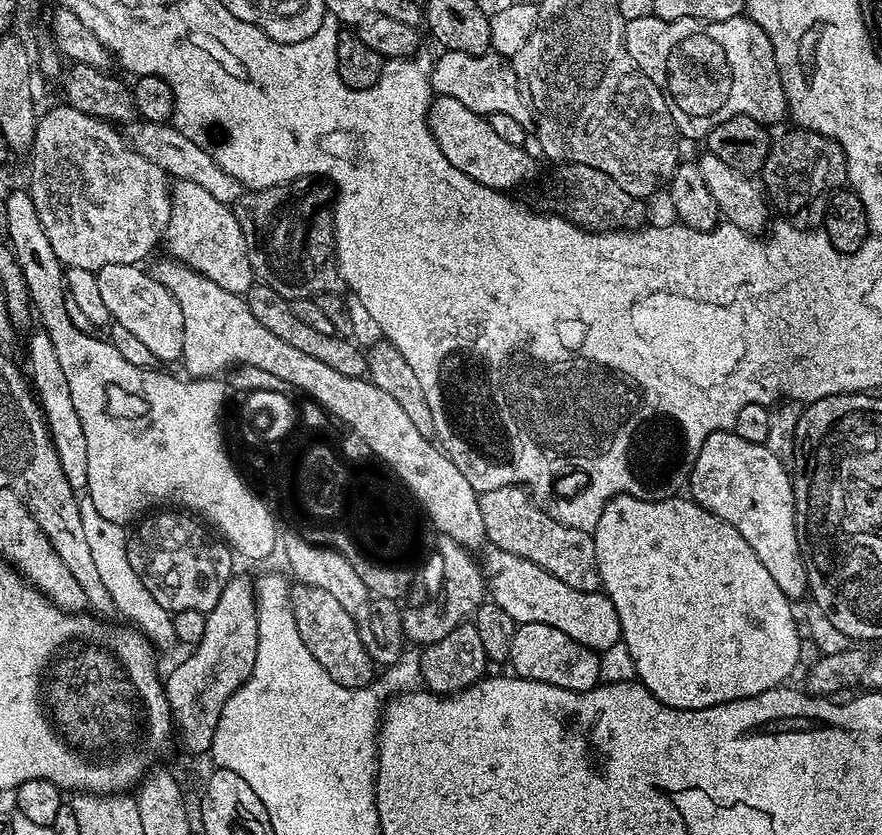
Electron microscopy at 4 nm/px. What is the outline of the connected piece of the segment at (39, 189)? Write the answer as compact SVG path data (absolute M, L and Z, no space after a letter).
M60 102L57 108L52 108L48 113L41 115L36 121L36 133L30 147L32 154L32 185L27 185L26 191L32 195L34 206L38 209L38 219L42 222L42 230L46 230L46 238L50 238L50 246L54 254L58 254L61 264L65 269L77 268L78 270L90 270L96 273L102 266L114 266L115 264L140 264L157 247L161 247L166 226L172 221L172 194L170 191L169 177L165 176L150 158L142 158L132 149L131 144L109 121L101 120L98 116L82 114L82 110L74 110L66 102Z

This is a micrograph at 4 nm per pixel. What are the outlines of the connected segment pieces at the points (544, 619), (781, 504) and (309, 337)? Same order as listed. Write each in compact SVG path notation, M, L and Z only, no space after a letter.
M489 547L487 551L482 556L487 595L491 603L502 606L502 610L506 610L506 614L510 614L510 618L514 618L518 626L530 622L554 626L554 630L570 634L574 642L582 642L582 646L593 648L598 653L621 643L618 610L614 610L614 602L610 602L610 598L603 591L574 590L574 586L558 582L554 574L546 574L542 566L534 566L534 562L518 558L518 554L506 554L506 550L493 547Z
M734 431L710 434L706 442L702 442L702 450L696 452L696 461L686 488L691 499L710 510L710 514L734 526L738 534L750 542L750 550L758 554L762 566L766 566L767 572L774 577L774 583L782 589L782 594L786 594L793 602L799 602L803 596L809 595L806 566L796 537L796 503L792 493L792 477L785 464L770 454L767 444L746 442L746 438L738 438Z
M256 282L246 294L250 314L270 330L277 338L282 338L289 346L294 346L294 350L299 350L302 354L315 358L316 361L330 366L330 370L338 370L346 378L364 378L368 375L368 358L365 349L357 344L355 340L347 336L337 336L336 334L322 334L319 330L314 330L314 326L300 321L298 314L294 314L292 301L284 296L279 296L270 286Z

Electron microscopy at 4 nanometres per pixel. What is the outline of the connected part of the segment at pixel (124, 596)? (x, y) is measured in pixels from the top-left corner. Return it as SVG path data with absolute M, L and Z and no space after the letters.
M84 498L80 500L80 513L82 514L82 527L86 533L86 543L90 546L90 555L94 557L94 566L98 569L98 575L102 577L102 586L110 593L112 607L118 613L125 616L131 627L140 629L147 640L151 640L157 649L164 648L167 644L177 643L172 625L172 617L164 611L158 602L154 602L154 594L146 590L143 580L130 566L128 557L128 537L125 525L106 522L98 510L94 510L94 502Z

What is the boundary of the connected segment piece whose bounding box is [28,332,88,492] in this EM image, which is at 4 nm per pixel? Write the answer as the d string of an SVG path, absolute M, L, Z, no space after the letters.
M37 332L28 342L28 358L30 370L28 374L36 393L37 403L48 425L49 436L58 460L62 465L62 472L66 475L72 489L83 491L88 484L87 479L87 443L86 434L83 433L82 422L79 421L78 412L71 401L70 386L66 381L66 374L59 365L58 354L54 351L54 344L45 332Z

